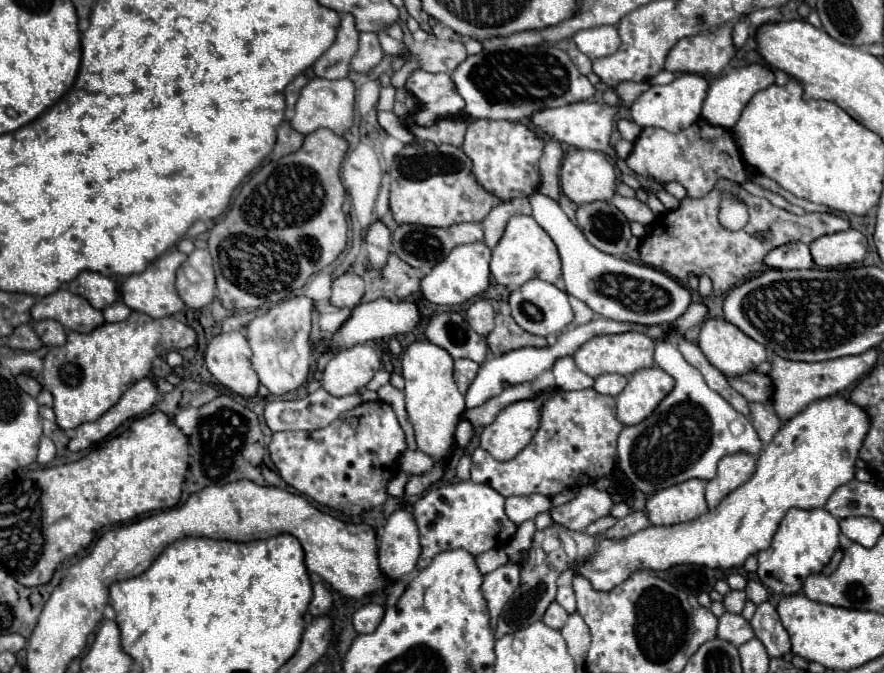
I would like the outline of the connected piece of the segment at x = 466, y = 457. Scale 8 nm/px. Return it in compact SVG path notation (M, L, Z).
M462 454L460 462L458 462L458 466L456 466L456 476L458 476L460 480L468 480L468 478L470 478L470 462L472 462L470 454Z

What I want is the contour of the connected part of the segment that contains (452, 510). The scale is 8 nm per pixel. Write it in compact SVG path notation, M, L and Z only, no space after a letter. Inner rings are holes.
M452 482L440 484L428 490L414 504L414 518L420 528L422 554L418 558L418 568L426 568L436 554L446 548L464 548L470 554L478 556L492 548L502 548L516 532L516 524L508 520L504 512L504 496L486 484L474 482Z

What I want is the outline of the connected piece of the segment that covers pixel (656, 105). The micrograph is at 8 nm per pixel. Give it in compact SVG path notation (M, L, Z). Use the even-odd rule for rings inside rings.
M680 74L674 82L670 82L666 86L650 86L630 106L632 120L642 128L656 126L656 128L664 128L670 132L684 130L686 126L694 124L694 118L700 116L702 102L706 98L706 90L708 90L708 82L698 74Z

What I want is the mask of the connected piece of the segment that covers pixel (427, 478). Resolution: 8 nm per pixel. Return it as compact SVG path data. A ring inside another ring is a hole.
M426 340L410 344L402 356L402 376L406 380L406 388L404 388L406 414L414 428L418 450L428 454L434 460L434 468L430 472L414 474L408 478L406 490L404 490L408 496L420 496L430 486L440 482L444 476L444 468L456 448L454 430L466 406L464 406L464 396L458 392L456 382L452 378L452 372L454 372L452 364L454 360L450 358L450 354L446 354L446 350Z

